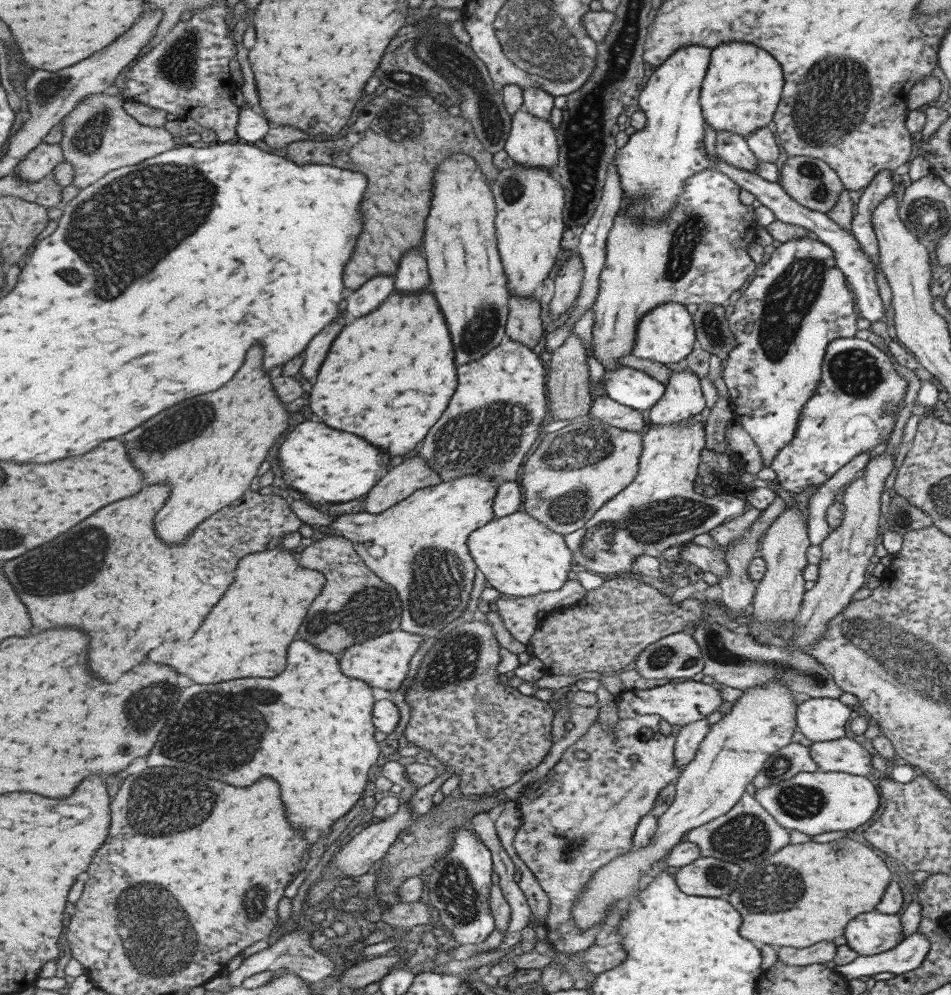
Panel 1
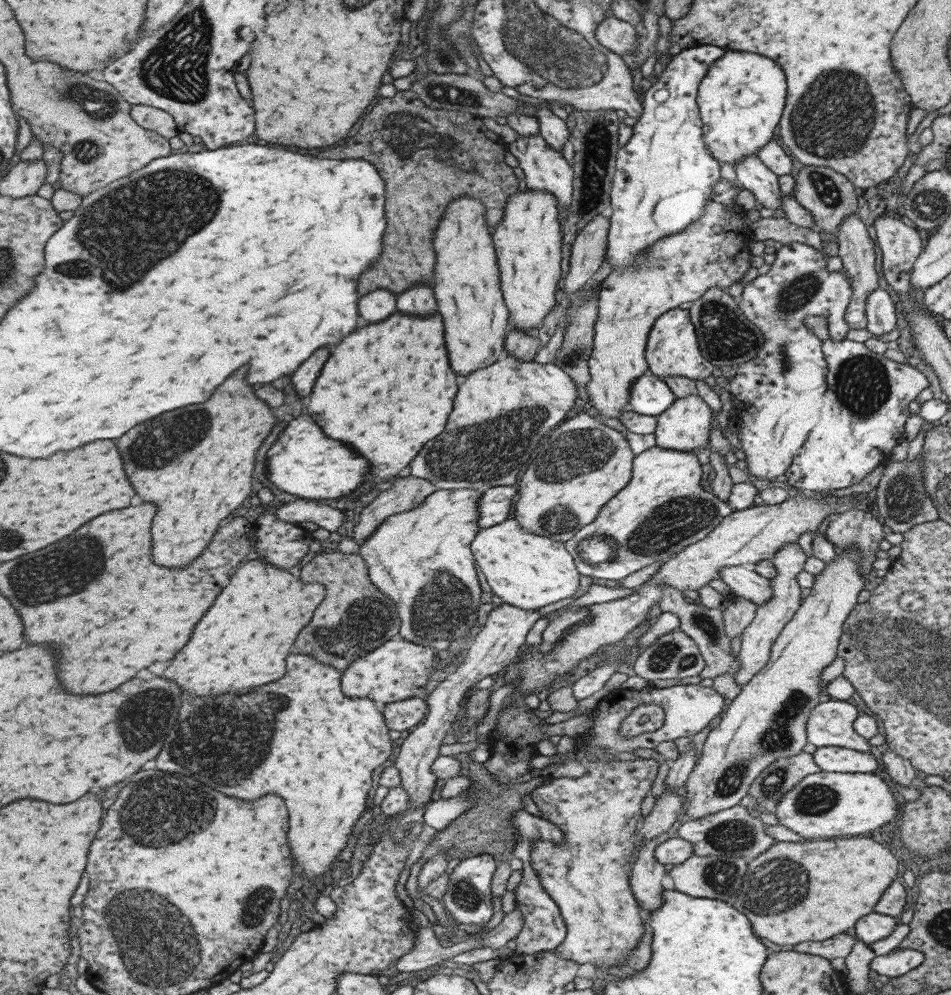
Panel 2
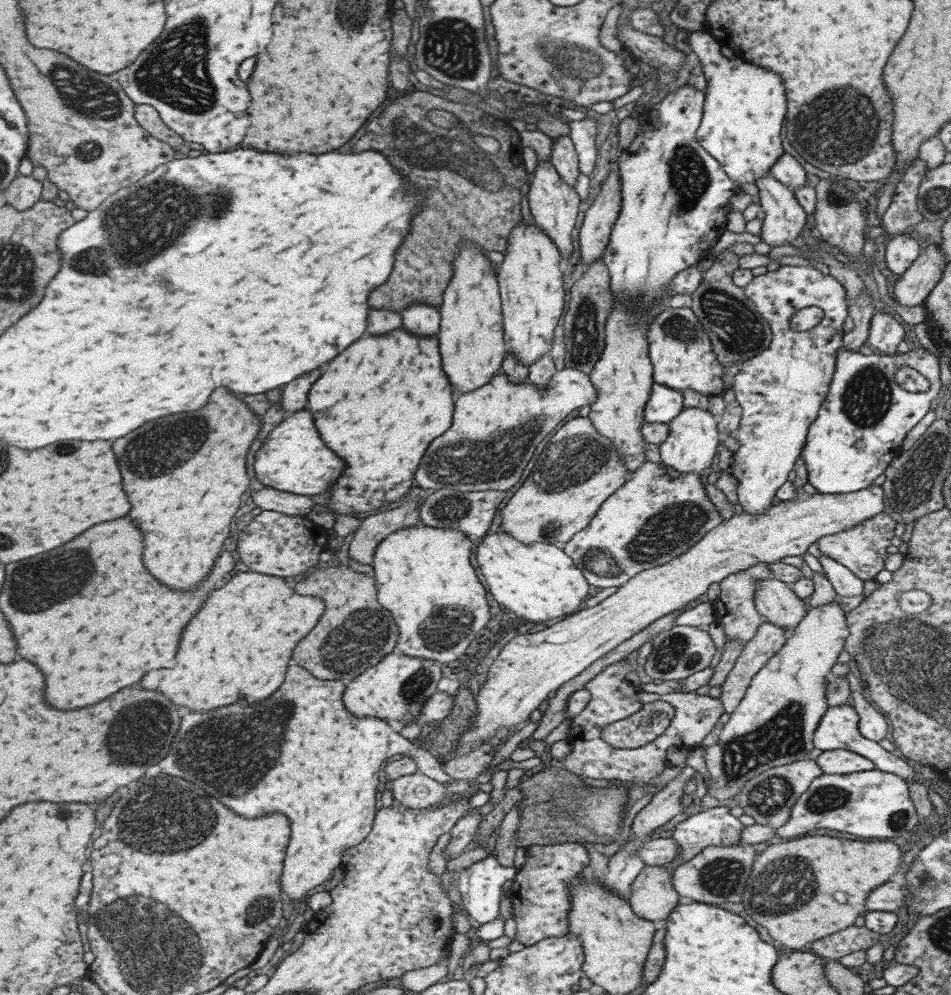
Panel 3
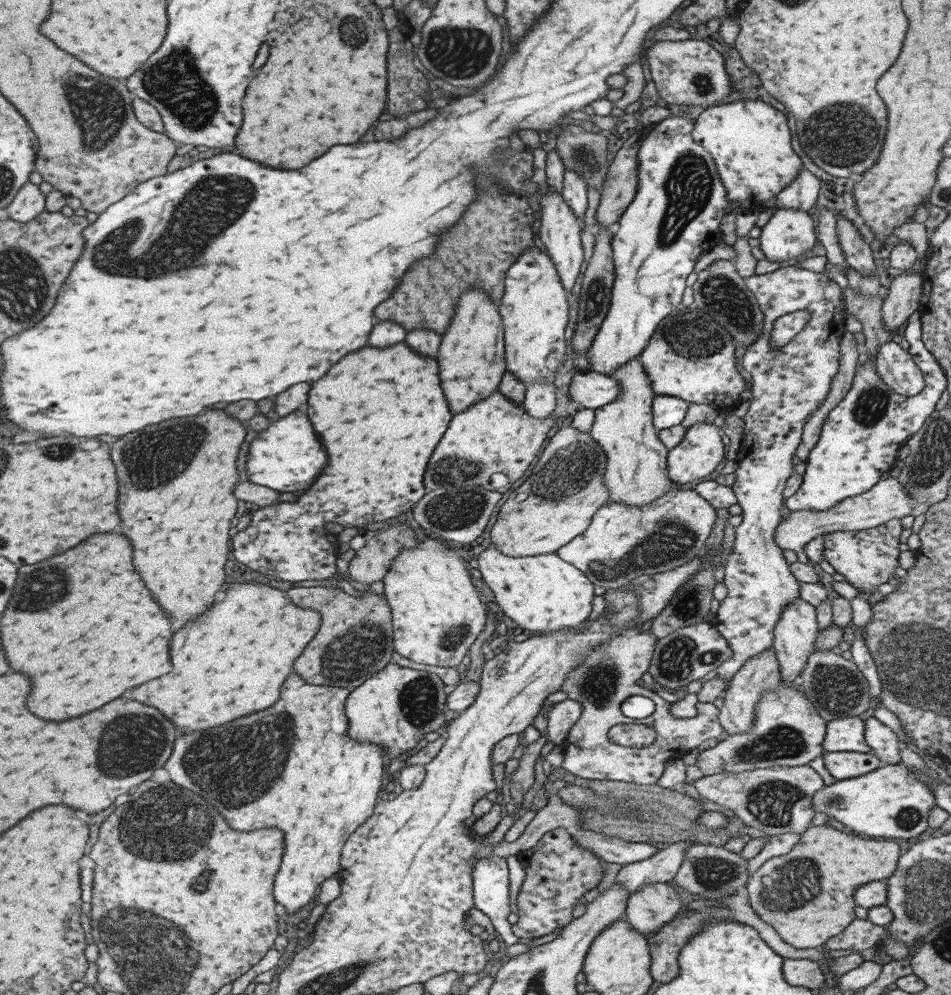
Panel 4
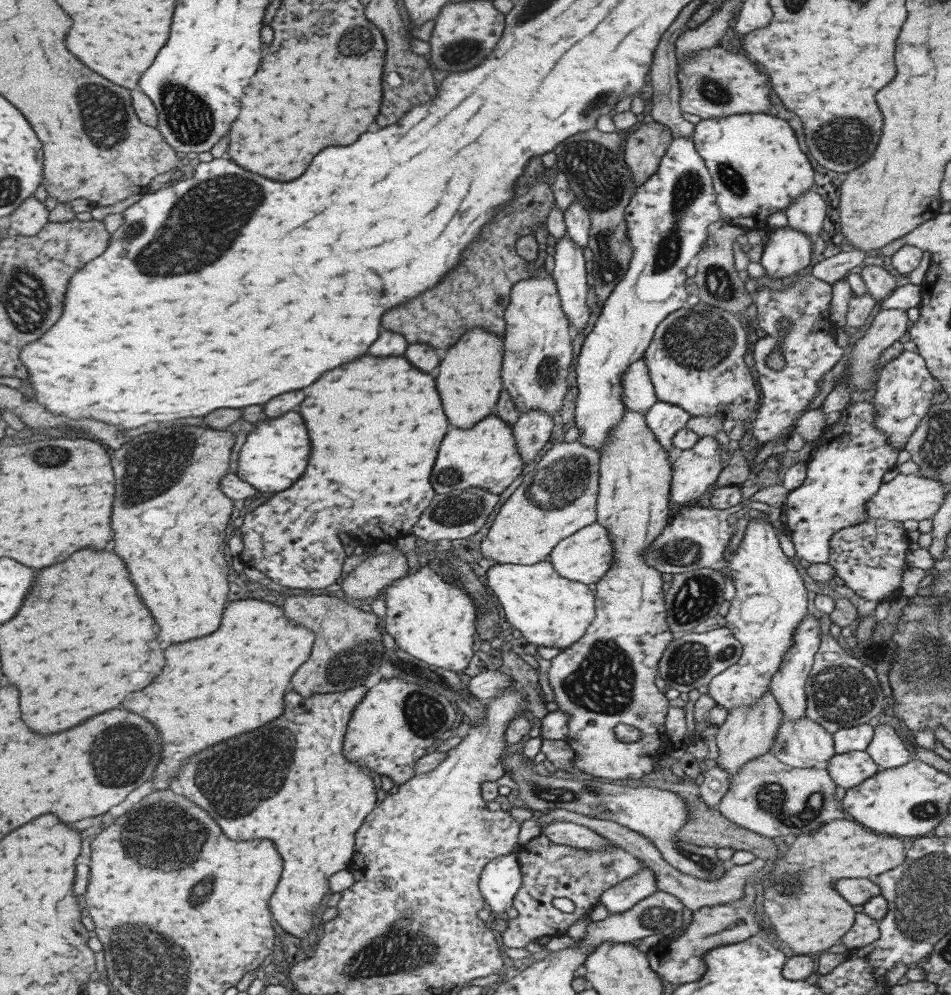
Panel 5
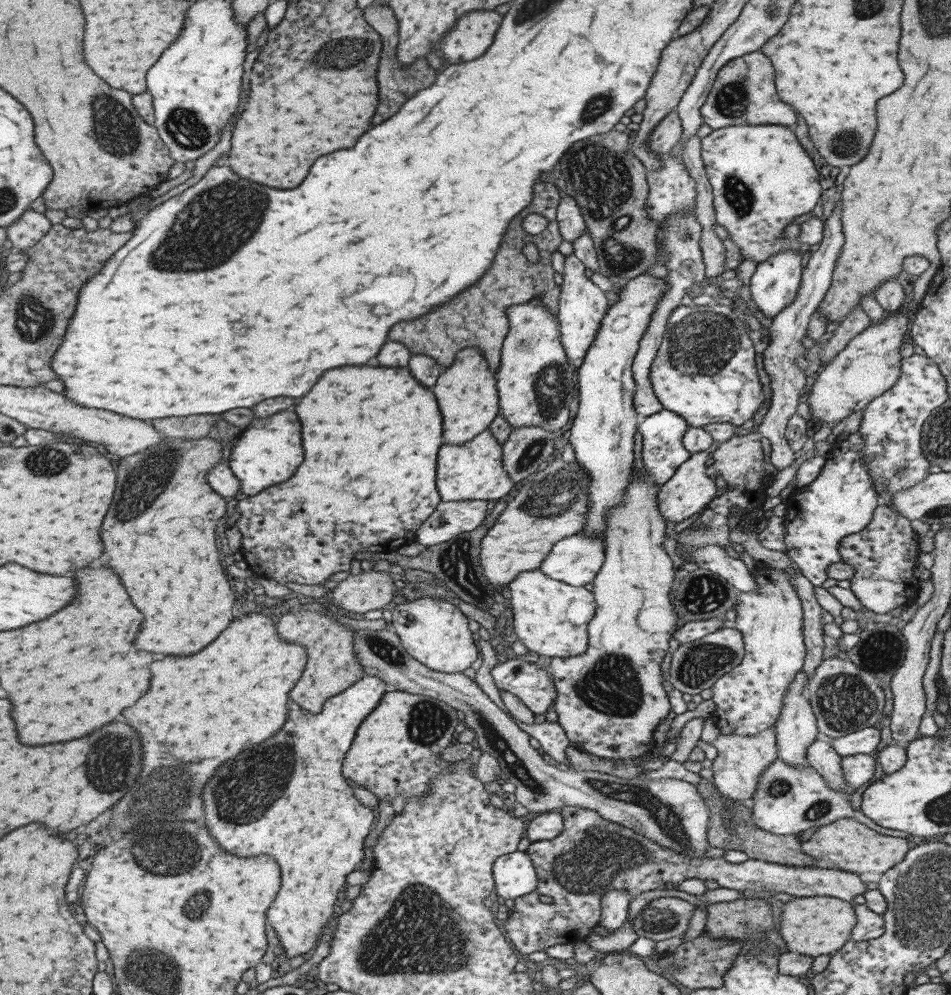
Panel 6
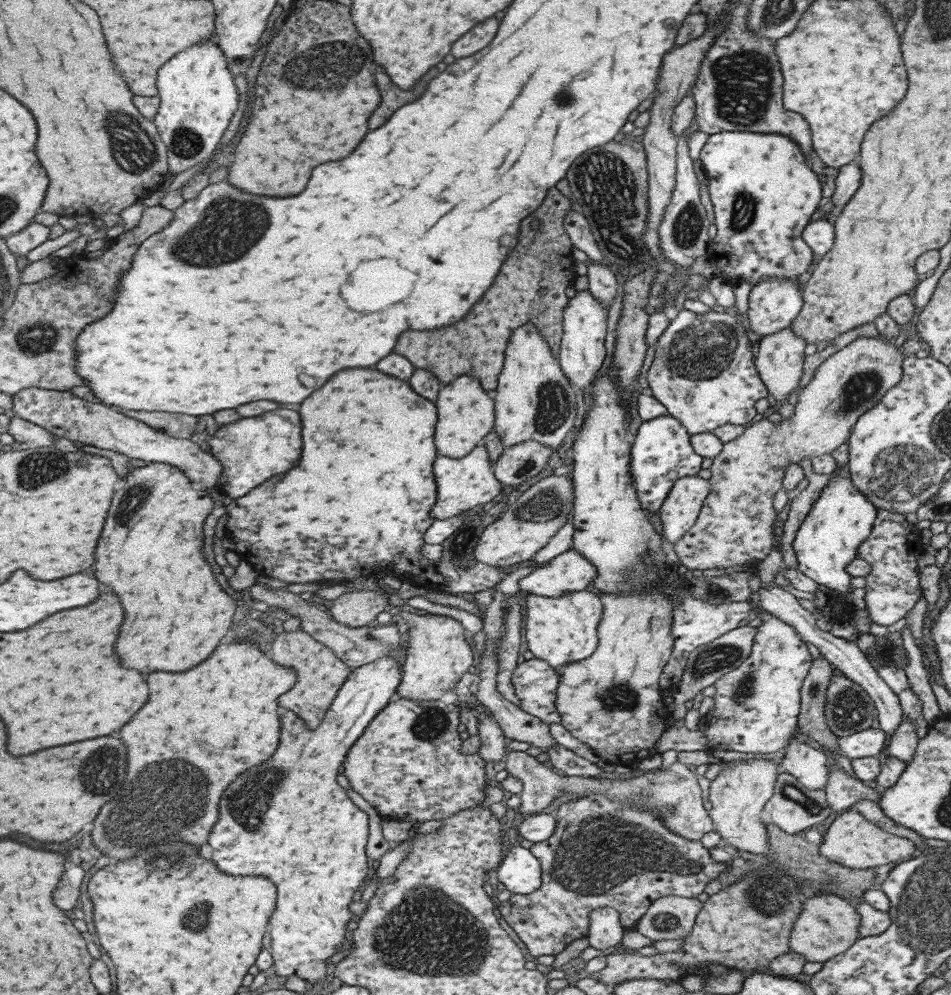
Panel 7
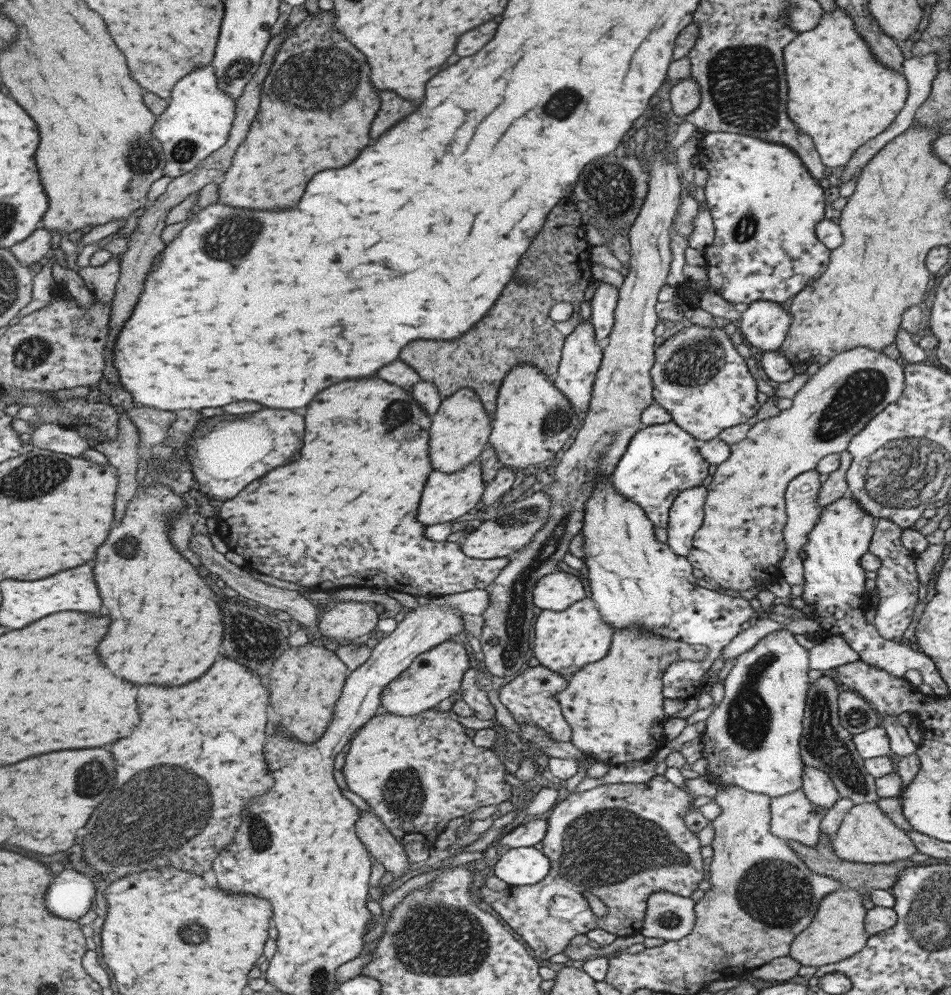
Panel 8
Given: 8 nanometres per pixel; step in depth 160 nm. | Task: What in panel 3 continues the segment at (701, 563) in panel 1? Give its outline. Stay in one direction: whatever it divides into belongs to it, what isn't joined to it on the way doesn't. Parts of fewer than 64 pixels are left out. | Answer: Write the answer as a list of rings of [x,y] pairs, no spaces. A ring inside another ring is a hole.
[[[763,580],[756,584],[753,595],[755,610],[765,621],[784,628],[787,636],[807,610],[806,600],[797,597],[788,584]]]

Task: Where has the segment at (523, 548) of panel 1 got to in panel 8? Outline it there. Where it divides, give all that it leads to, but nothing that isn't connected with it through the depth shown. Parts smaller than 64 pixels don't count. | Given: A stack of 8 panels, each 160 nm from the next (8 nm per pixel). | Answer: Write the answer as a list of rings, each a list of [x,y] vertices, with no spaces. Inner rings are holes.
[[[583,597],[563,610],[540,610],[534,619],[533,656],[539,665],[564,678],[590,662],[600,661],[607,654],[613,630],[601,618],[596,604],[589,597]]]

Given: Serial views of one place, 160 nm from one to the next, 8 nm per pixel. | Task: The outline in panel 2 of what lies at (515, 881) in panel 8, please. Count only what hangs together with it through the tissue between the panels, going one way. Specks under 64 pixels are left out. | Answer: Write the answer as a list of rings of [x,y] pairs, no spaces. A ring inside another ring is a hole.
[[[478,854],[473,858],[461,860],[448,875],[447,888],[441,902],[448,918],[460,924],[485,925],[493,914],[491,905],[492,892],[490,882],[494,873],[495,862],[489,854]]]

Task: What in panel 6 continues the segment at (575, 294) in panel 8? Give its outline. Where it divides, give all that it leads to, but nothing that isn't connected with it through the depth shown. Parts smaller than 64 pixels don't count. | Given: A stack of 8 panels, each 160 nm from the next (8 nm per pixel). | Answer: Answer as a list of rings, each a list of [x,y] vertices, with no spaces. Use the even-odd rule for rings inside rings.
[[[551,183],[533,184],[530,204],[511,220],[505,234],[501,236],[501,244],[495,252],[495,258],[479,280],[459,292],[455,298],[451,298],[451,302],[437,306],[429,314],[421,315],[421,318],[415,318],[409,322],[407,320],[397,322],[395,326],[389,328],[389,340],[401,342],[413,354],[423,354],[423,356],[433,358],[435,364],[443,368],[453,364],[458,350],[477,347],[488,367],[493,372],[497,372],[500,348],[508,332],[507,308],[525,304],[537,298],[541,306],[547,308],[551,318],[557,316],[560,286],[553,281],[550,256],[562,239],[555,222],[556,206],[559,201],[559,192],[553,190]],[[527,214],[539,214],[547,220],[545,229],[536,236],[525,233],[521,227],[522,218],[525,218]],[[531,241],[535,241],[539,254],[539,259],[535,263],[527,261],[521,253],[522,244]]]

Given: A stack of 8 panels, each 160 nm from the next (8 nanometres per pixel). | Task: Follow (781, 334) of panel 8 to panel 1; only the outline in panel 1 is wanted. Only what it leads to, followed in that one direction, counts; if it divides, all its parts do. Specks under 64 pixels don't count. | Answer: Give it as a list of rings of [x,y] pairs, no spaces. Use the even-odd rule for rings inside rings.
[[[717,131],[715,135],[714,149],[716,156],[727,164],[754,173],[757,158],[749,150],[745,139],[731,131]]]

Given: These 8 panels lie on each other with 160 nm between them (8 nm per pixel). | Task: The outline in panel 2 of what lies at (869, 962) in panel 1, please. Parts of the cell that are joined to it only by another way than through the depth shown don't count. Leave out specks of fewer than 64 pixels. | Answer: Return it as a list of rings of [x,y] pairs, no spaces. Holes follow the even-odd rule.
[[[908,948],[893,949],[887,954],[874,956],[869,966],[872,975],[882,974],[890,979],[919,966],[923,957],[918,950]]]

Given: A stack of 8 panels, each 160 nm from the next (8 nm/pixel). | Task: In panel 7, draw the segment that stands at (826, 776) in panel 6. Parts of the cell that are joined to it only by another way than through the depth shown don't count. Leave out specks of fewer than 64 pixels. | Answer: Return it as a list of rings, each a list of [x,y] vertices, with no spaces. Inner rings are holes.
[[[826,764],[826,767],[827,784],[823,791],[831,812],[845,812],[845,809],[853,806],[859,800],[877,802],[881,798],[883,789],[869,789],[858,779],[847,776],[839,765],[829,767]]]

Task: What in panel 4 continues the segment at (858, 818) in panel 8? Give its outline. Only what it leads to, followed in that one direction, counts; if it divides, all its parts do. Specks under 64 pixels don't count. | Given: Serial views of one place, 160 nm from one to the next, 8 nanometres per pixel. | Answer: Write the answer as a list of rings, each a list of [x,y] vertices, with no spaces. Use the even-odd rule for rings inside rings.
[[[827,825],[809,826],[799,836],[797,844],[778,857],[763,862],[746,880],[742,892],[747,896],[748,905],[761,921],[773,926],[781,940],[796,949],[820,948],[824,942],[839,934],[855,917],[851,902],[853,890],[861,884],[889,878],[899,858],[899,846],[891,839],[869,839],[863,836],[844,834]]]

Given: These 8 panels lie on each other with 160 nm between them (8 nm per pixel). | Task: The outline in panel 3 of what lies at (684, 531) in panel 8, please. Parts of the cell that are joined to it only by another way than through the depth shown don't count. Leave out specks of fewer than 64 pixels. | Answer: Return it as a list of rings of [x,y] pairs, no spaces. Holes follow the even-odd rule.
[[[699,407],[681,409],[668,423],[669,434],[658,444],[659,458],[664,465],[680,473],[698,473],[711,464],[715,456],[715,447],[721,441],[714,416]]]

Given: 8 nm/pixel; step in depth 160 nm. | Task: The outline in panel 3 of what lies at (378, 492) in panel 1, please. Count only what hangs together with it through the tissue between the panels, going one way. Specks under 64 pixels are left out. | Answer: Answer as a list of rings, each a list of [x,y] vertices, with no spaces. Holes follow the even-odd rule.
[[[413,492],[395,508],[373,512],[362,518],[348,542],[348,556],[359,564],[371,564],[375,547],[388,534],[419,522],[417,499],[424,493]]]

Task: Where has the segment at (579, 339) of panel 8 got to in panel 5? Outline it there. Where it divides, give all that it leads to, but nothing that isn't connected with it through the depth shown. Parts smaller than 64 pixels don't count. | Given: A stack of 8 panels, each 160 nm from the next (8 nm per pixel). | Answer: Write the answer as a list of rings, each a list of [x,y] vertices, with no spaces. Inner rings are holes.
[[[566,234],[555,241],[553,247],[553,270],[552,279],[556,284],[557,298],[559,306],[565,318],[569,322],[571,333],[579,333],[583,330],[589,317],[589,309],[585,306],[587,303],[587,283],[585,279],[585,258],[582,255],[582,248],[577,246]]]

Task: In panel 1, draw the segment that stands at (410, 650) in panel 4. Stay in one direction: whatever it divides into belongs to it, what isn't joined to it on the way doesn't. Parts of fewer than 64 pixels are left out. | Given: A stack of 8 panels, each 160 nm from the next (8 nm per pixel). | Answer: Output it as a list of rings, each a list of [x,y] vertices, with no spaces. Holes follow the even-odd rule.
[[[472,474],[463,475],[459,478],[454,478],[448,481],[441,481],[439,484],[428,486],[425,488],[419,488],[419,490],[414,490],[407,498],[400,500],[393,504],[393,506],[387,507],[383,512],[379,514],[369,514],[368,512],[362,511],[359,513],[349,513],[345,515],[339,515],[328,527],[333,527],[336,530],[336,534],[345,537],[347,540],[351,541],[354,551],[359,555],[359,558],[364,562],[364,565],[379,577],[383,582],[386,582],[391,588],[395,589],[398,599],[402,604],[401,614],[400,614],[400,629],[407,631],[411,634],[418,634],[421,637],[435,636],[435,634],[441,634],[441,628],[446,624],[449,624],[451,620],[457,618],[465,606],[467,606],[467,601],[469,600],[469,592],[471,592],[471,584],[473,582],[473,575],[476,569],[475,563],[472,561],[471,555],[469,554],[466,538],[469,536],[470,532],[478,529],[480,526],[487,524],[493,517],[492,502],[495,496],[499,482],[493,477],[488,477],[487,475]]]

